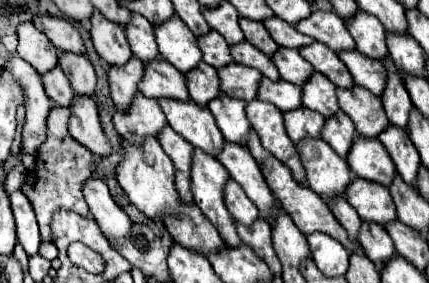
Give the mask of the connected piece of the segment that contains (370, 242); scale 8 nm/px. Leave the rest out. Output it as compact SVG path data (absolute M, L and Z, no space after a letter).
M362 224L358 242L364 248L366 256L376 266L384 266L386 262L390 262L396 256L396 248L392 244L392 238L378 224Z

